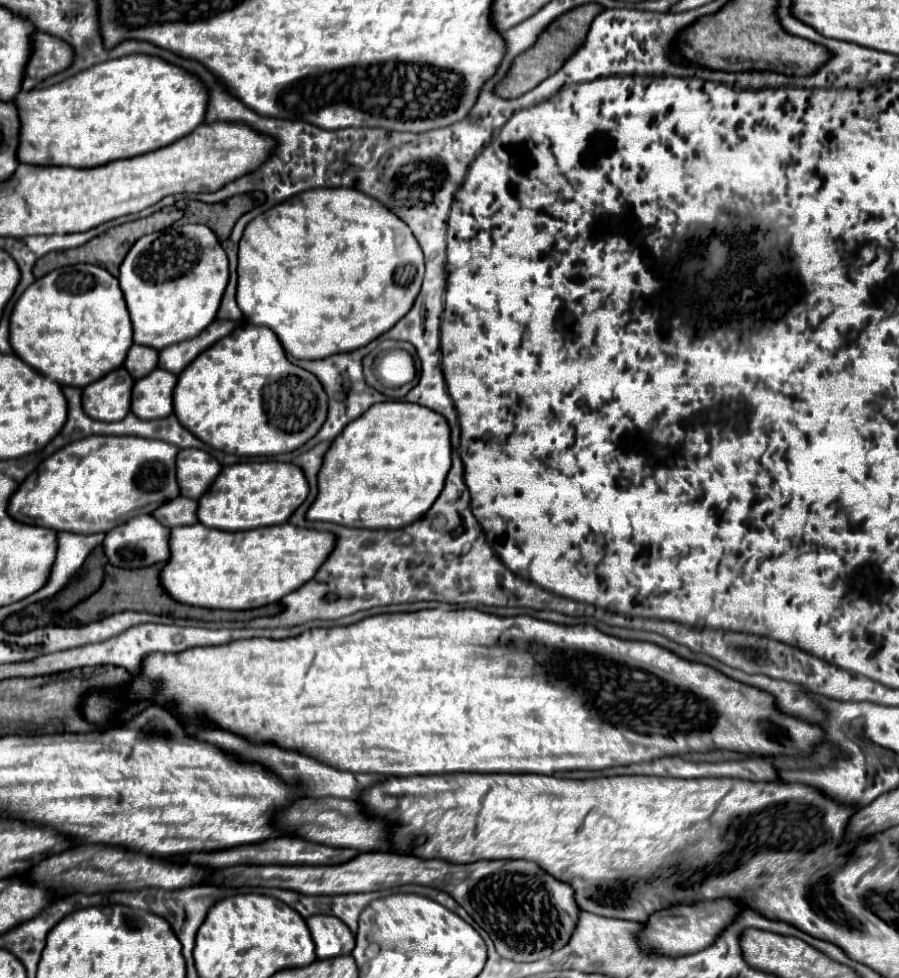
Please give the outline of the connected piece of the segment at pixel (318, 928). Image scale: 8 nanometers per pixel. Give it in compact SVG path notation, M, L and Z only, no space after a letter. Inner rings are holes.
M316 914L306 920L312 940L316 944L318 958L332 958L350 954L356 946L354 934L340 918L332 918L326 914Z

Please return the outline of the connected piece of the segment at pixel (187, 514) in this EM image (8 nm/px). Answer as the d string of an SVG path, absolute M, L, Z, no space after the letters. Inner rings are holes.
M178 496L178 498L166 502L164 506L160 506L152 516L156 516L156 520L164 522L164 526L168 526L168 528L188 526L188 524L196 524L198 522L196 508L198 508L196 500Z

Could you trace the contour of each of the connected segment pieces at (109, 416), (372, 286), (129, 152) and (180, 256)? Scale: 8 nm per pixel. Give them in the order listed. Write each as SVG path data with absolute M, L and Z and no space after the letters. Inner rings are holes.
M116 368L82 392L84 412L102 422L118 422L130 412L134 378L126 368Z
M316 188L316 190L300 192L300 194L292 196L290 200L266 210L264 214L256 216L246 226L244 236L240 240L240 250L238 250L238 294L236 294L236 300L238 300L238 306L244 314L244 318L250 324L268 326L270 330L274 330L288 354L292 354L294 358L302 358L302 360L320 360L320 358L332 356L336 352L358 350L362 346L366 346L368 342L372 342L374 338L388 332L412 308L412 304L420 292L422 278L424 278L424 254L422 254L422 248L406 222L402 222L394 212L390 212L382 202L378 202L376 198L370 198L368 194L364 194L360 190L354 190L354 188Z
M132 54L96 64L42 90L22 90L12 102L20 118L16 150L20 164L96 168L188 136L204 122L208 96L200 80L178 66Z
M184 224L180 228L164 228L154 234L146 234L126 254L120 266L120 288L124 292L128 312L134 326L134 344L162 350L176 342L194 338L214 318L228 284L228 256L220 246L216 234L204 224Z

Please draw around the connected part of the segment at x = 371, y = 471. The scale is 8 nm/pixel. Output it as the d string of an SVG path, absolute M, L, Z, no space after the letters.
M380 402L370 406L340 438L334 440L324 456L324 466L318 474L320 492L310 506L308 520L336 522L350 528L402 528L420 520L444 488L450 470L450 426L446 418L426 406L412 402Z

